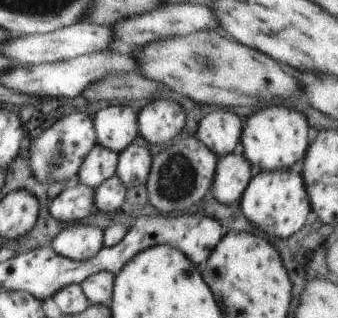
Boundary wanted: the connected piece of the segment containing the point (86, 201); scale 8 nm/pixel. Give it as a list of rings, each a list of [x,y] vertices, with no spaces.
[[[78,181],[64,188],[49,205],[49,214],[64,223],[78,223],[96,209],[95,190]]]

